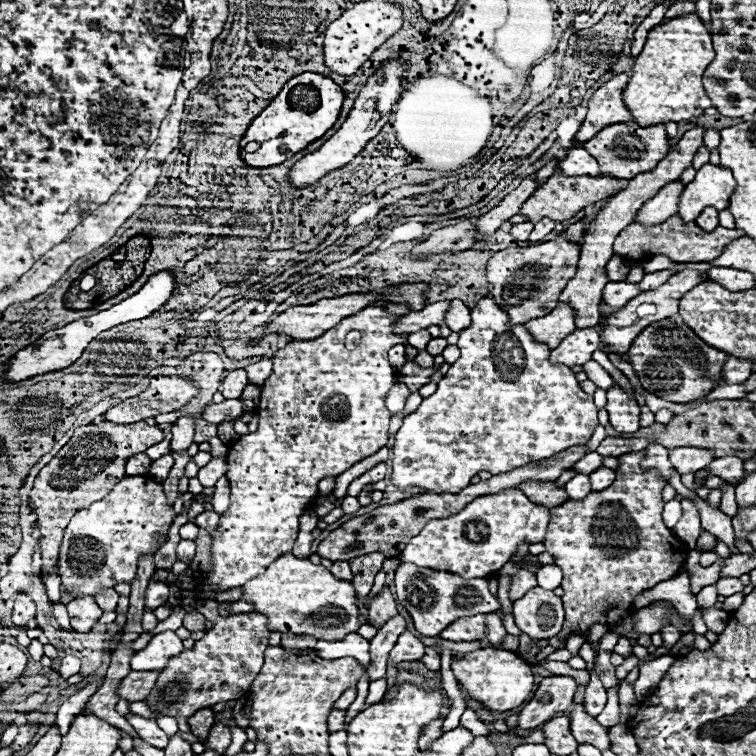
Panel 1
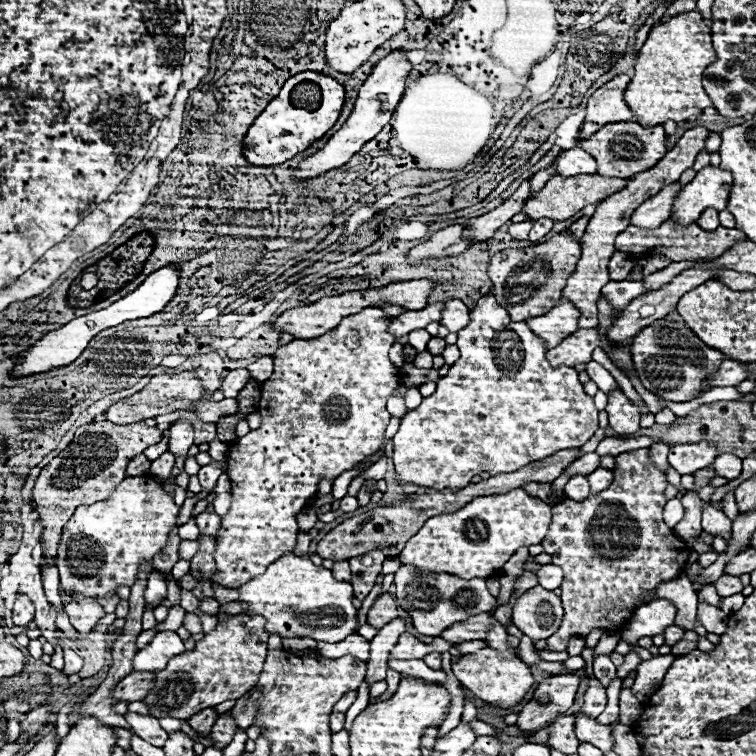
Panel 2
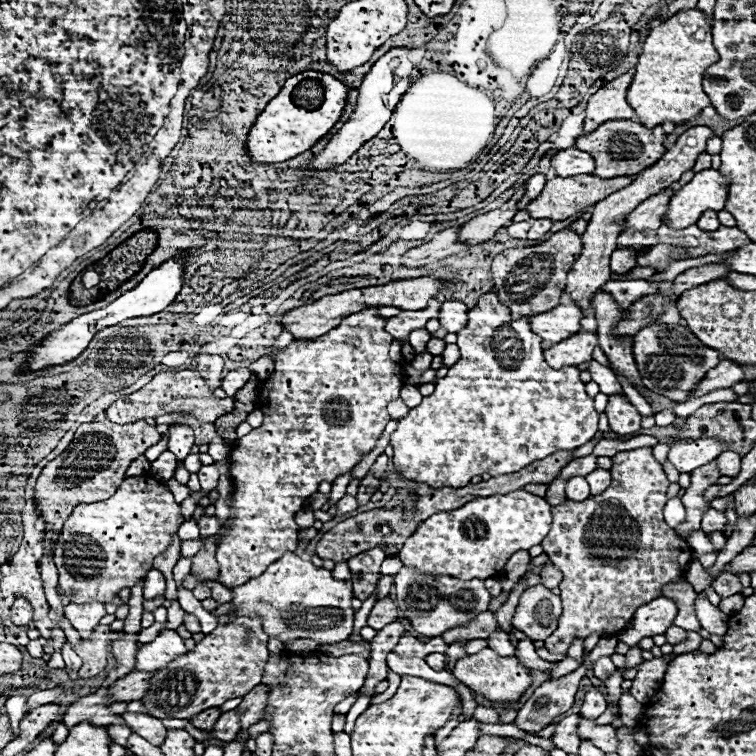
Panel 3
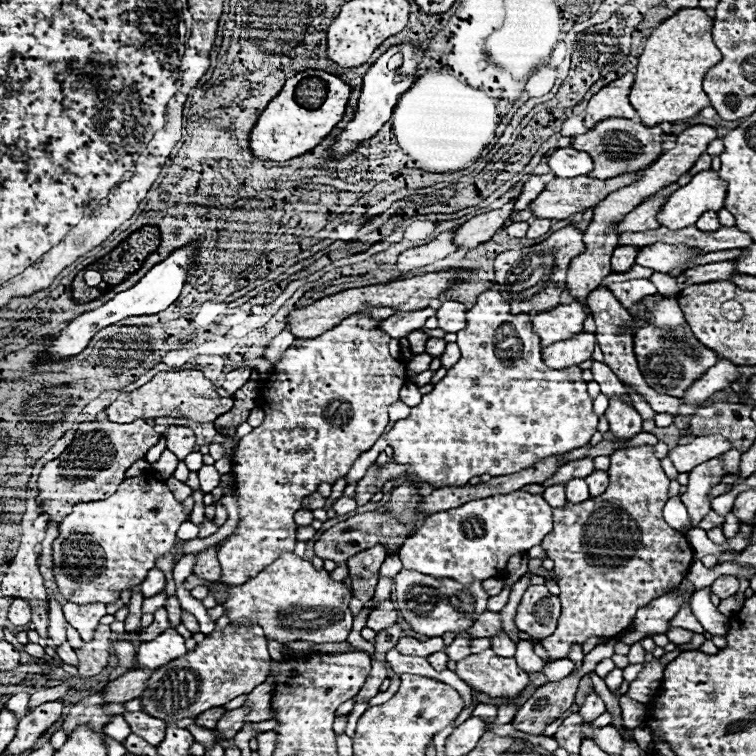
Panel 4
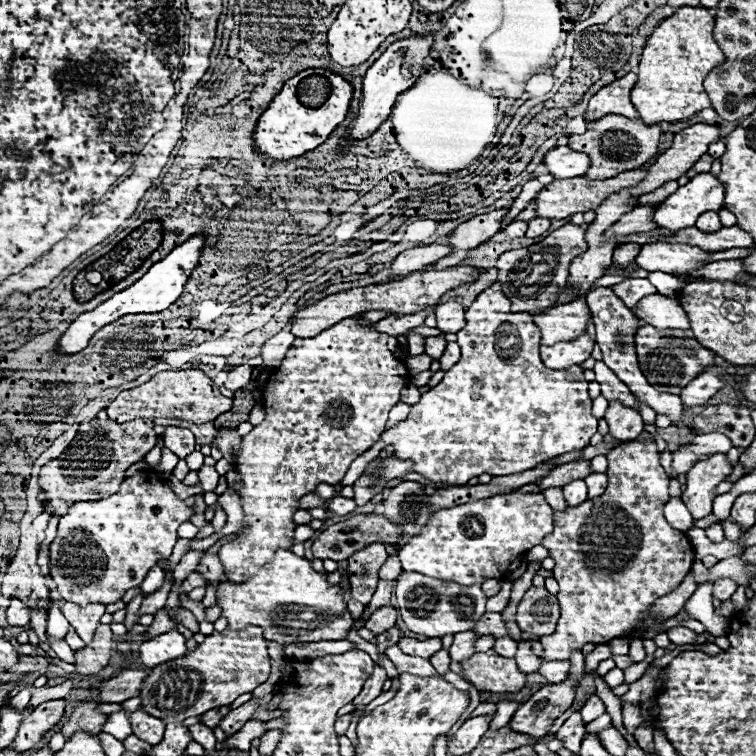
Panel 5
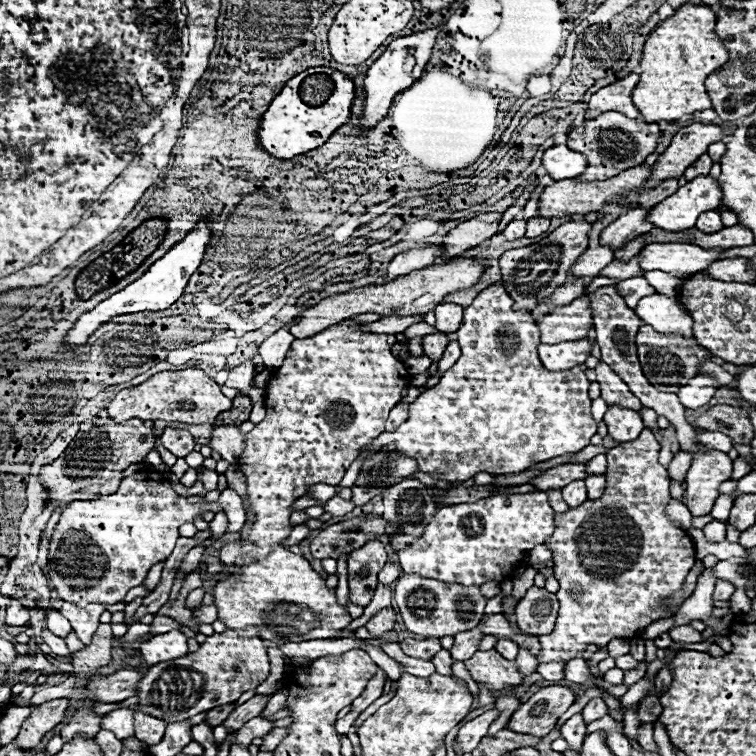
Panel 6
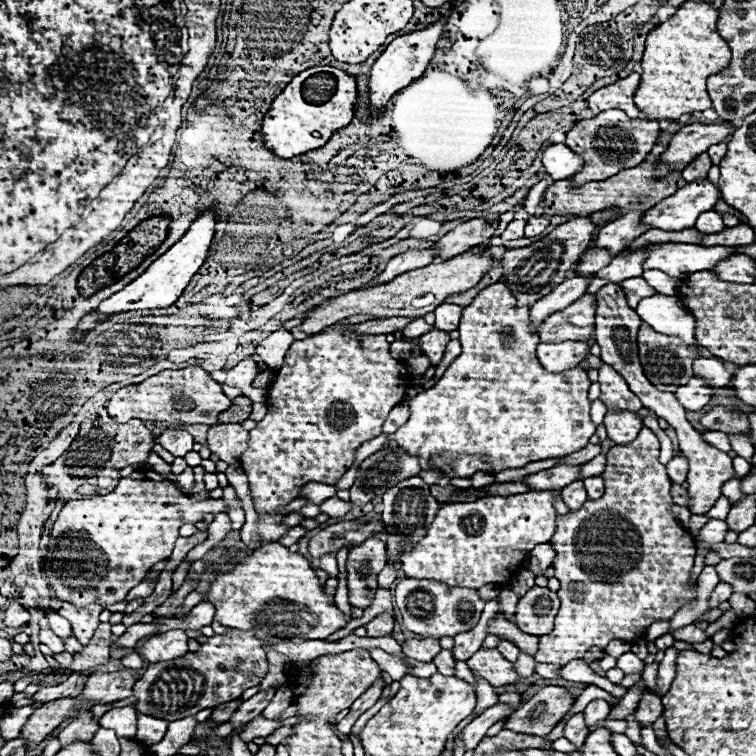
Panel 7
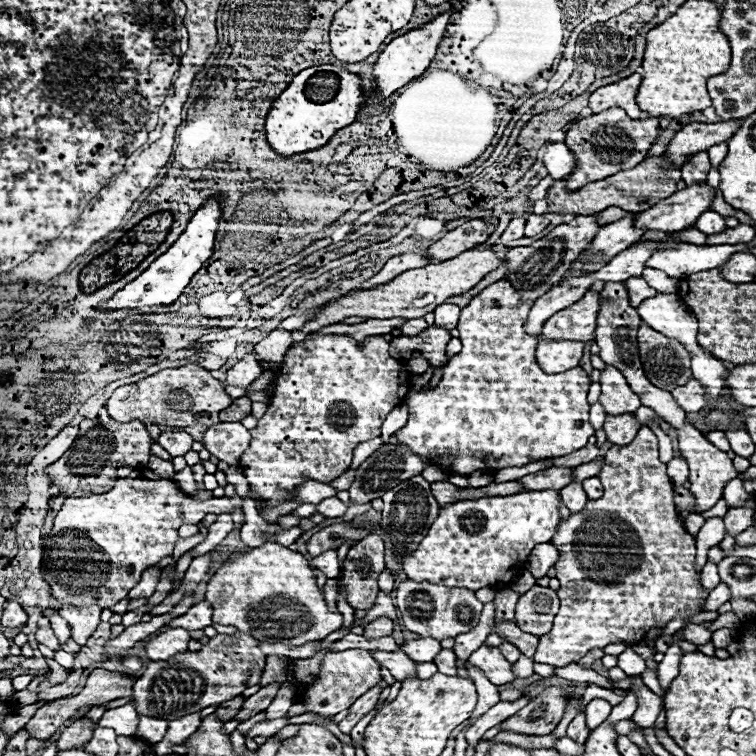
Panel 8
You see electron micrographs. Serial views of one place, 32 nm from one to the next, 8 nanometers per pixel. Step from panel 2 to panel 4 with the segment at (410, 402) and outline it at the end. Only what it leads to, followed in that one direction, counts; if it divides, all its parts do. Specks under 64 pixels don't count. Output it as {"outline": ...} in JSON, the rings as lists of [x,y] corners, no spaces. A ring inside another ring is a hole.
{"outline":[[[406,384],[406,386],[402,388],[402,392],[400,392],[400,400],[402,400],[404,404],[408,404],[408,406],[420,404],[420,398],[422,398],[422,394],[418,392],[418,386],[416,386],[416,384]]]}

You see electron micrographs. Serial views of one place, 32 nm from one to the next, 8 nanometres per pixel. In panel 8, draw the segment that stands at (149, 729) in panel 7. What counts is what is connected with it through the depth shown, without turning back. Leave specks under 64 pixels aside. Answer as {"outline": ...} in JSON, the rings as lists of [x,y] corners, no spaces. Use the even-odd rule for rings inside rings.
{"outline":[[[140,716],[140,724],[138,724],[136,738],[142,738],[148,744],[156,744],[156,742],[160,742],[164,738],[166,730],[168,730],[168,720]]]}

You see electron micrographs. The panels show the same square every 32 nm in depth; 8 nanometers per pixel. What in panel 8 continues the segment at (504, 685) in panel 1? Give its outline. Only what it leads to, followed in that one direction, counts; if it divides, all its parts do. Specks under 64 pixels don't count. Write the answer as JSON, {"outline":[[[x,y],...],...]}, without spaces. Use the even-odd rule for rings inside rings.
{"outline":[[[482,644],[468,660],[470,660],[470,664],[478,666],[484,672],[484,676],[496,686],[508,684],[516,678],[510,670],[512,664],[506,662],[506,658],[502,658],[502,652],[496,646]]]}

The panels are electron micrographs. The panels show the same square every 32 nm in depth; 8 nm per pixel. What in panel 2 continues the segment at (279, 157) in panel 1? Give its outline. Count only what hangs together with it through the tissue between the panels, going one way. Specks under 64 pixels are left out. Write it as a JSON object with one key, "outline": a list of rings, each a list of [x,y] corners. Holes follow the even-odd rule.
{"outline":[[[308,70],[288,78],[280,94],[250,126],[244,138],[244,146],[250,144],[252,148],[246,150],[244,156],[254,166],[274,166],[304,152],[336,124],[340,110],[344,106],[344,94],[346,90],[342,84],[338,84],[332,76],[320,72]]]}

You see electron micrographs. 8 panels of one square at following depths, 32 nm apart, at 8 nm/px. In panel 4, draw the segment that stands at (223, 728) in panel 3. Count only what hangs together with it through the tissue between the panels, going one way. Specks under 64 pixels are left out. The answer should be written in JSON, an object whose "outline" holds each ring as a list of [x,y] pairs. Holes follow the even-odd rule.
{"outline":[[[240,706],[240,708],[236,708],[236,710],[228,710],[228,712],[220,718],[216,730],[222,732],[222,738],[224,738],[224,740],[230,740],[230,738],[234,738],[234,734],[244,726],[244,720],[246,720],[248,714],[250,714],[250,706]]]}

